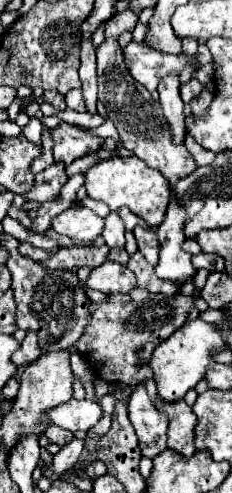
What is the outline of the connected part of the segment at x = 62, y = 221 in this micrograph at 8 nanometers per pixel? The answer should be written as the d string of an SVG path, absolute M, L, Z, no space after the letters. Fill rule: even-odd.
M83 206L67 208L51 220L51 228L57 234L69 236L77 244L95 240L101 234L103 226L105 226L105 220L101 216L97 216L93 210L83 208Z

